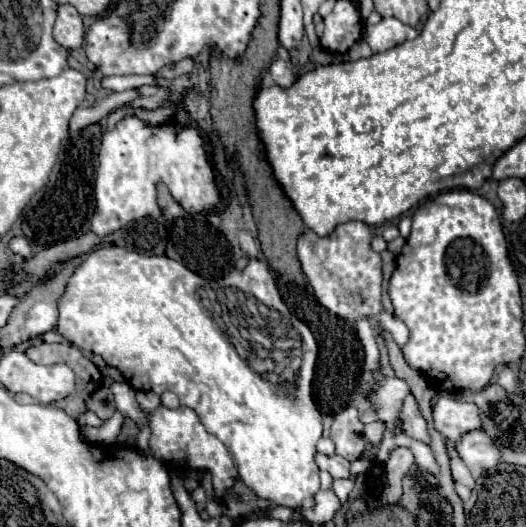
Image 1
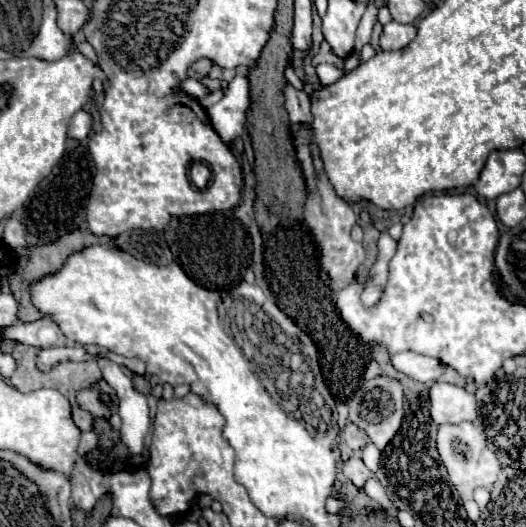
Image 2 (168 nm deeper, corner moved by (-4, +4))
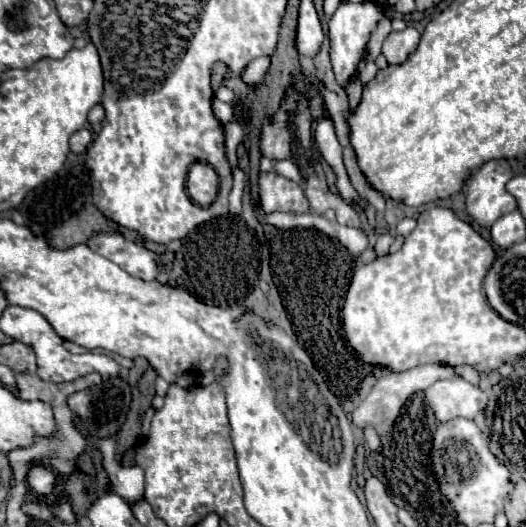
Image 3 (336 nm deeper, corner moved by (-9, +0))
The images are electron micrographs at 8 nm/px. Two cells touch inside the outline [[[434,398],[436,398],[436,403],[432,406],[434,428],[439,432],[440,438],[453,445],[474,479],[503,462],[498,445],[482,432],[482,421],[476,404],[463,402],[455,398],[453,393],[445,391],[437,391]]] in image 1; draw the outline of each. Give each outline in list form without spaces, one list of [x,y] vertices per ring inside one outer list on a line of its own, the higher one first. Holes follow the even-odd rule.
[[[437,391],[435,397],[436,403],[432,406],[433,425],[439,432],[440,438],[453,444],[459,440],[460,436],[471,430],[481,429],[482,421],[480,420],[479,408],[472,402],[462,401],[455,398],[453,393]]]
[[[482,429],[465,432],[452,445],[474,479],[503,462],[498,445]]]

